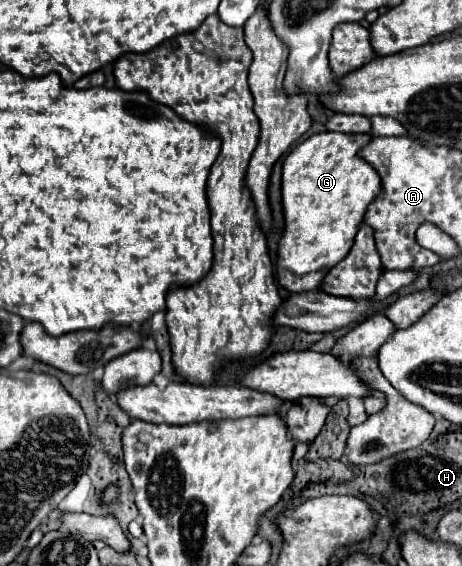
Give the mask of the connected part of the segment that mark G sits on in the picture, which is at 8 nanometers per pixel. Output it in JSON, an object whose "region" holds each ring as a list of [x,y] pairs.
{"region":[[[319,132],[303,140],[287,154],[281,170],[281,202],[285,226],[277,248],[277,280],[287,292],[317,290],[319,282],[323,282],[323,274],[327,274],[327,268],[335,266],[335,262],[343,260],[347,256],[347,250],[351,250],[355,230],[359,230],[359,222],[363,222],[369,202],[381,190],[381,178],[375,174],[375,170],[371,170],[371,166],[367,166],[367,162],[361,162],[361,158],[357,156],[359,148],[369,140],[369,134],[361,136]]]}

